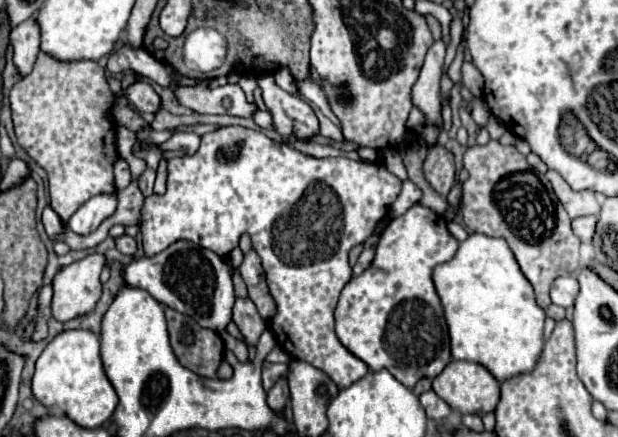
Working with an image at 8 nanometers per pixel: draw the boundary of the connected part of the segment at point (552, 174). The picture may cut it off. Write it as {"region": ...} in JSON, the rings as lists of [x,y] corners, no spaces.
{"region":[[[548,171],[546,177],[552,183],[554,193],[560,197],[570,217],[594,215],[600,211],[600,199],[594,191],[574,191],[556,171]]]}

